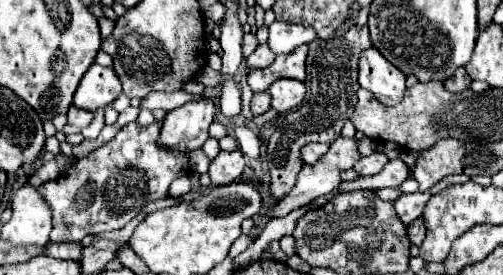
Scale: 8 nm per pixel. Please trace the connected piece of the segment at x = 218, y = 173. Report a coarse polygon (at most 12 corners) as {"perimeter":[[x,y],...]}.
{"perimeter":[[240,150],[220,152],[208,174],[214,186],[240,180],[246,160]]}

